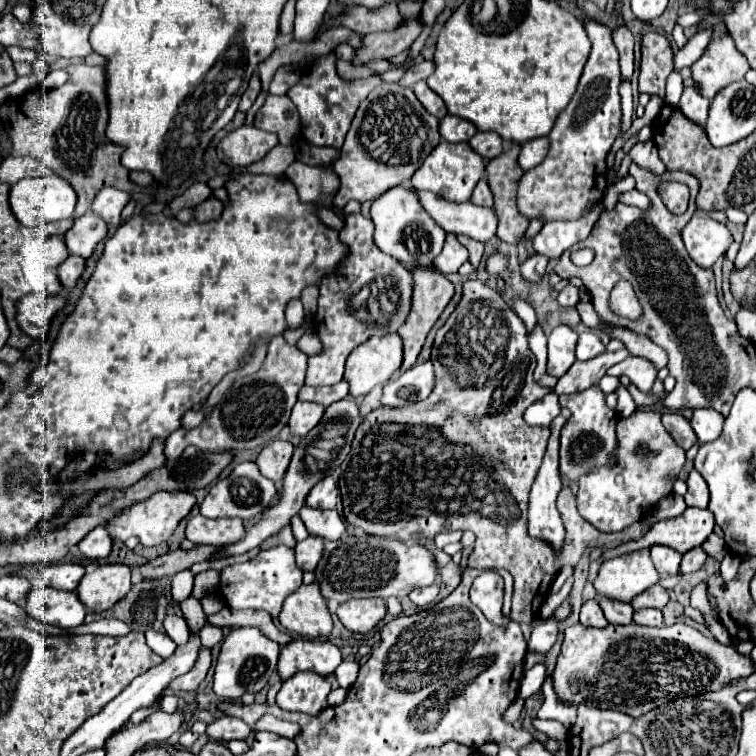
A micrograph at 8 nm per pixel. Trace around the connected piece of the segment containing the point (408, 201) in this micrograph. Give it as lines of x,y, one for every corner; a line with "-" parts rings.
396,186
388,190
384,196
376,198
370,208
370,218
376,226
374,232
376,246
382,252
400,260
404,266
430,268
434,264
434,258
440,254
444,246
446,240
444,230
436,226
436,222
432,222
428,214
424,214
424,208
420,206
420,202
416,202
416,194
412,194
410,188

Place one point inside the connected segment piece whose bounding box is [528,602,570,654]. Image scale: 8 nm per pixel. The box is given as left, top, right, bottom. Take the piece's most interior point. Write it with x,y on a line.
544,633

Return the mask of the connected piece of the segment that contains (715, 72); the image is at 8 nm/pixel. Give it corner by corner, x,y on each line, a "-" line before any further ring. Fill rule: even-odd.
722,36
712,40
704,56
692,64
692,80
698,86
698,92
712,100
728,84
742,80
750,70
746,58
736,50
732,38

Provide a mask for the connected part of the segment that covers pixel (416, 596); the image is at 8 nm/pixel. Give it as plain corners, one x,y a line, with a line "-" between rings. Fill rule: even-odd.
432,584
432,586
426,586
426,588
416,588
416,590
410,592
410,600
420,608
432,604
436,600
436,596
438,596
438,584

